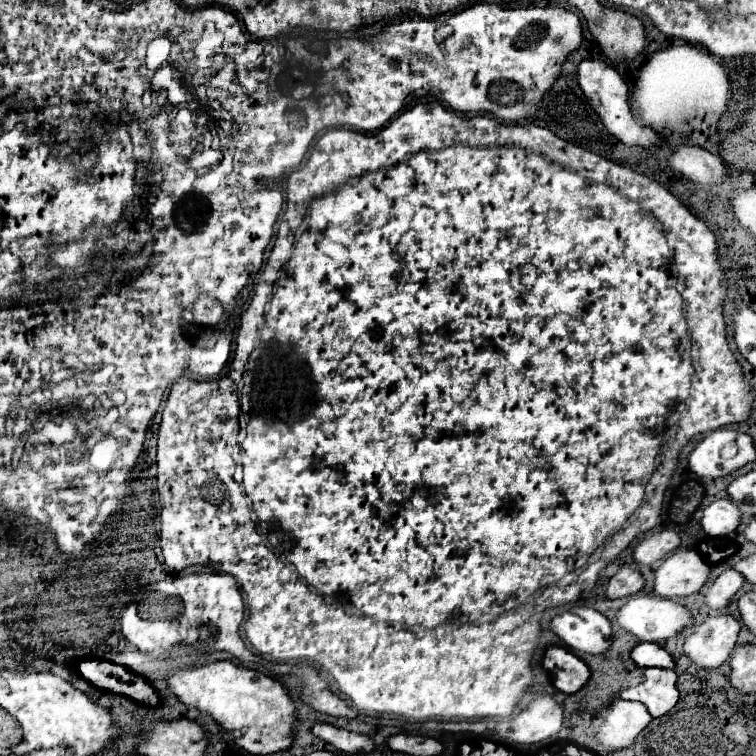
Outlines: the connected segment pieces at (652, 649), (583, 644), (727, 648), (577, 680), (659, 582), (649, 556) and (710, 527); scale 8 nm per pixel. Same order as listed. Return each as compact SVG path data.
M642 642L632 650L632 660L642 666L642 668L650 668L650 666L658 666L658 668L674 668L674 656L664 650L660 644L652 644L652 642Z
M588 606L564 608L552 622L552 630L574 652L604 654L612 644L610 620Z
M714 616L698 624L684 644L684 652L702 668L722 666L738 640L740 622L732 616Z
M550 646L544 654L544 668L556 668L556 688L564 694L576 694L590 680L590 668L584 660L566 648Z
M682 550L672 554L654 572L656 596L676 598L698 592L710 578L710 566L694 550Z
M660 530L650 534L646 540L642 540L636 548L634 548L634 560L638 564L654 564L658 560L662 560L668 552L676 550L680 546L680 536L674 530Z
M722 498L722 500L714 500L704 508L702 528L710 536L726 536L738 530L740 520L742 520L742 512L736 506L736 502L730 498Z

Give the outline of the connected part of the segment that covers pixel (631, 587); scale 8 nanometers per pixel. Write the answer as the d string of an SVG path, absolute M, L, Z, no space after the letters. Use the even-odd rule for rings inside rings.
M624 564L624 566L620 568L620 572L618 572L616 576L612 576L612 580L610 580L610 584L608 584L608 598L610 598L610 600L616 600L616 598L634 596L634 594L638 594L640 590L644 590L644 584L646 584L646 582L644 582L642 574L640 574L636 568Z

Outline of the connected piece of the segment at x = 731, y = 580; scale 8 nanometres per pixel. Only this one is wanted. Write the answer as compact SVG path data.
M726 570L720 574L720 578L716 578L716 582L712 582L708 594L706 594L706 604L714 610L722 610L726 608L736 592L742 588L744 584L744 576L738 570Z

